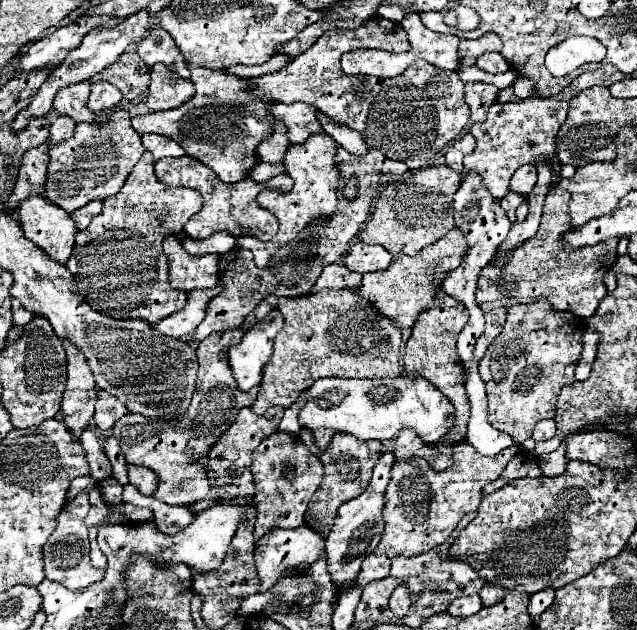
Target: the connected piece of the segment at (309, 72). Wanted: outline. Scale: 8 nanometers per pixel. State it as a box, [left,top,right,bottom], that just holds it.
[247,16,469,168]

